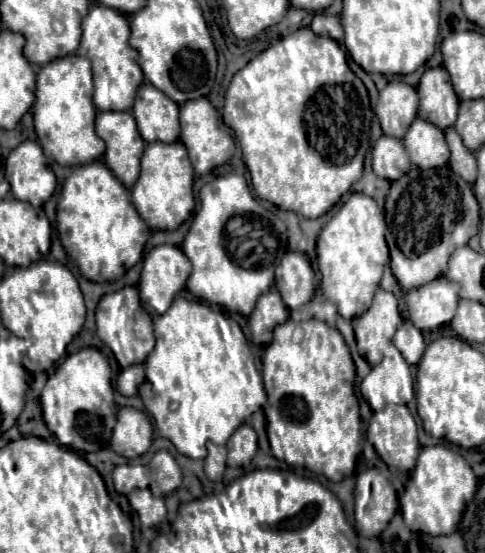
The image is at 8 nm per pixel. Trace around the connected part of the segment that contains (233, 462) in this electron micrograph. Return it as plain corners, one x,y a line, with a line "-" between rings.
242,424
228,440
226,444
228,448
229,466
248,466
258,444
256,444
256,432
250,424

